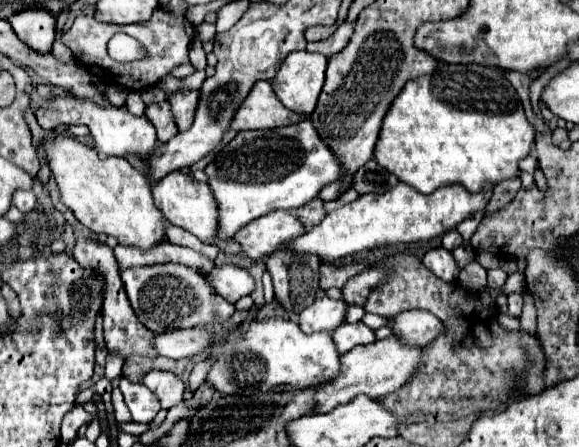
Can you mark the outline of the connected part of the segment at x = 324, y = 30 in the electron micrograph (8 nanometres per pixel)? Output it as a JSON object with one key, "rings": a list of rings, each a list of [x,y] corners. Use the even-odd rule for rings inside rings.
{"rings":[[[336,25],[334,27],[310,27],[306,29],[304,37],[306,41],[322,41],[322,39],[328,39],[334,31],[336,31]]]}

